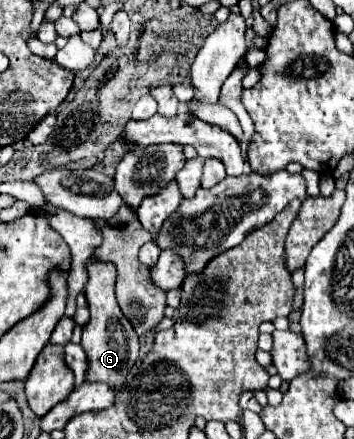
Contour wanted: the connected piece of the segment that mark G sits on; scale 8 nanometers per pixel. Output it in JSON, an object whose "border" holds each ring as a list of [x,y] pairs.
{"border":[[[91,261],[87,265],[89,281],[85,285],[85,297],[89,303],[91,319],[83,327],[81,347],[87,353],[87,371],[85,379],[91,383],[107,383],[113,389],[119,389],[127,383],[131,369],[137,363],[139,355],[139,335],[135,333],[133,325],[121,313],[115,301],[115,265],[113,263],[99,263]]]}

